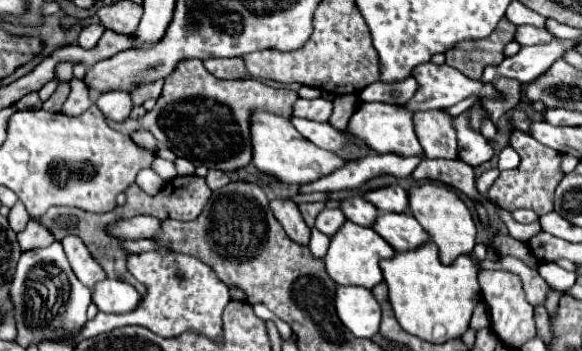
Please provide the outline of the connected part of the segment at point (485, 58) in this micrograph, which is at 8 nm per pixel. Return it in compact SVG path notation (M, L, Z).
M507 17L501 19L501 23L495 27L493 35L481 41L469 41L469 43L459 43L457 47L449 49L445 53L445 63L449 67L459 69L463 75L471 79L479 79L485 65L501 63L503 59L503 49L505 45L515 37L517 25L513 25Z

